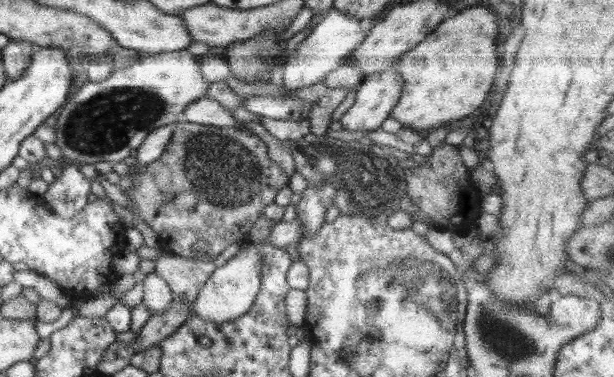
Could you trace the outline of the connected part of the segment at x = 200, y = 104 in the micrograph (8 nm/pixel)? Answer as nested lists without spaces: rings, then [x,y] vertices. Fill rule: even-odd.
[[[201,96],[195,102],[191,102],[179,116],[177,122],[193,122],[197,124],[213,124],[217,126],[229,126],[246,130],[239,121],[233,117],[230,110],[209,97]]]

